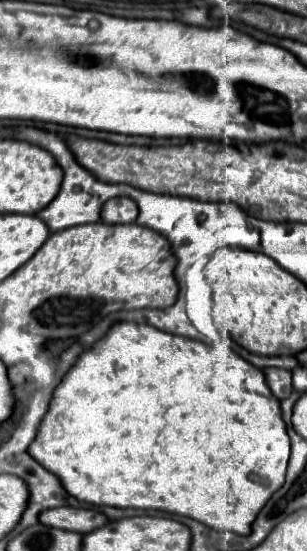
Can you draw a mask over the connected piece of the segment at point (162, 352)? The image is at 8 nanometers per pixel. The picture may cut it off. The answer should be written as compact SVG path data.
M116 323L110 331L86 353L78 357L74 367L64 375L62 383L56 387L50 409L40 423L38 435L32 441L28 453L48 471L60 477L64 489L74 495L78 501L92 505L110 505L110 507L134 507L134 509L158 509L166 513L186 515L196 519L216 531L232 531L238 535L250 535L252 521L266 505L266 501L276 493L286 479L286 465L290 459L290 437L286 433L286 423L282 419L280 401L272 395L266 385L264 373L244 361L230 347L212 347L202 341L192 341L188 337L176 337L172 333L160 331L152 325L140 323Z

